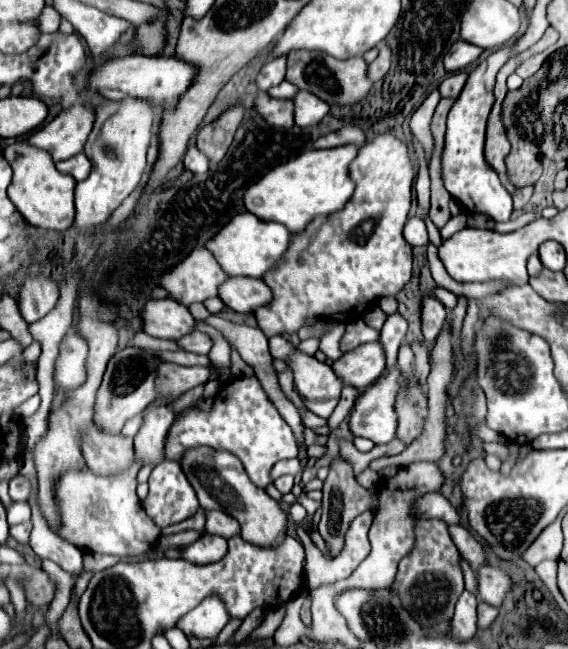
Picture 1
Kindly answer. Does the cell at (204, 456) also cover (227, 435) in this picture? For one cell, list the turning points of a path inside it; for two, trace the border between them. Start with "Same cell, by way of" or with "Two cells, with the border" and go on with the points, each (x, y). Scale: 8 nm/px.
Two cells, with the border (179, 461), (182, 458), (183, 452), (192, 447), (208, 446), (213, 447), (213, 450), (229, 451), (240, 459), (252, 483), (266, 490)

